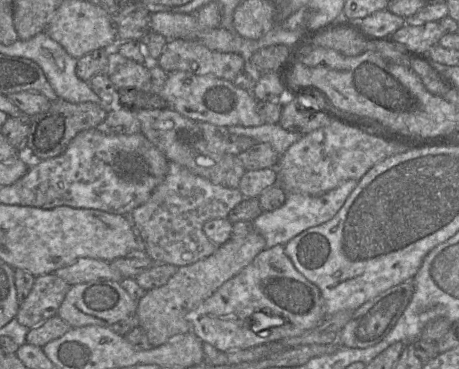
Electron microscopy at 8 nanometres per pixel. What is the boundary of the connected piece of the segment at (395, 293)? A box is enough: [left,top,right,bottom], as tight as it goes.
[337,279,414,348]

